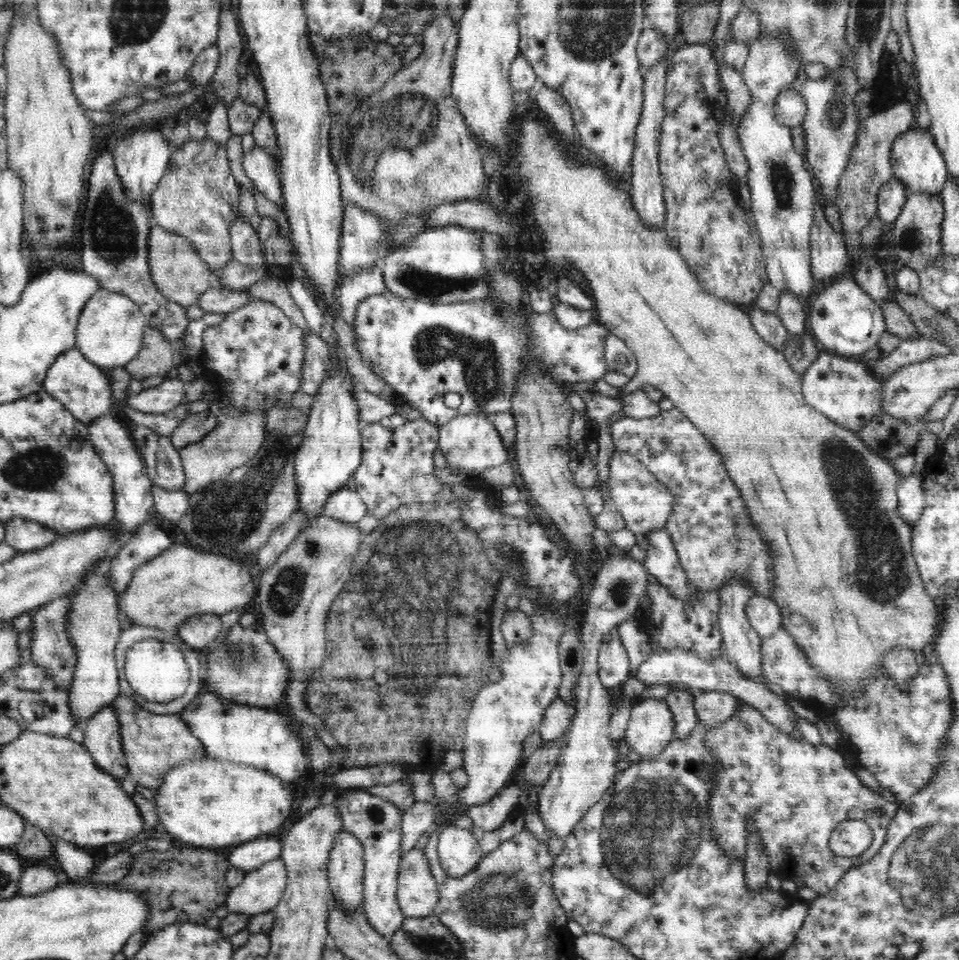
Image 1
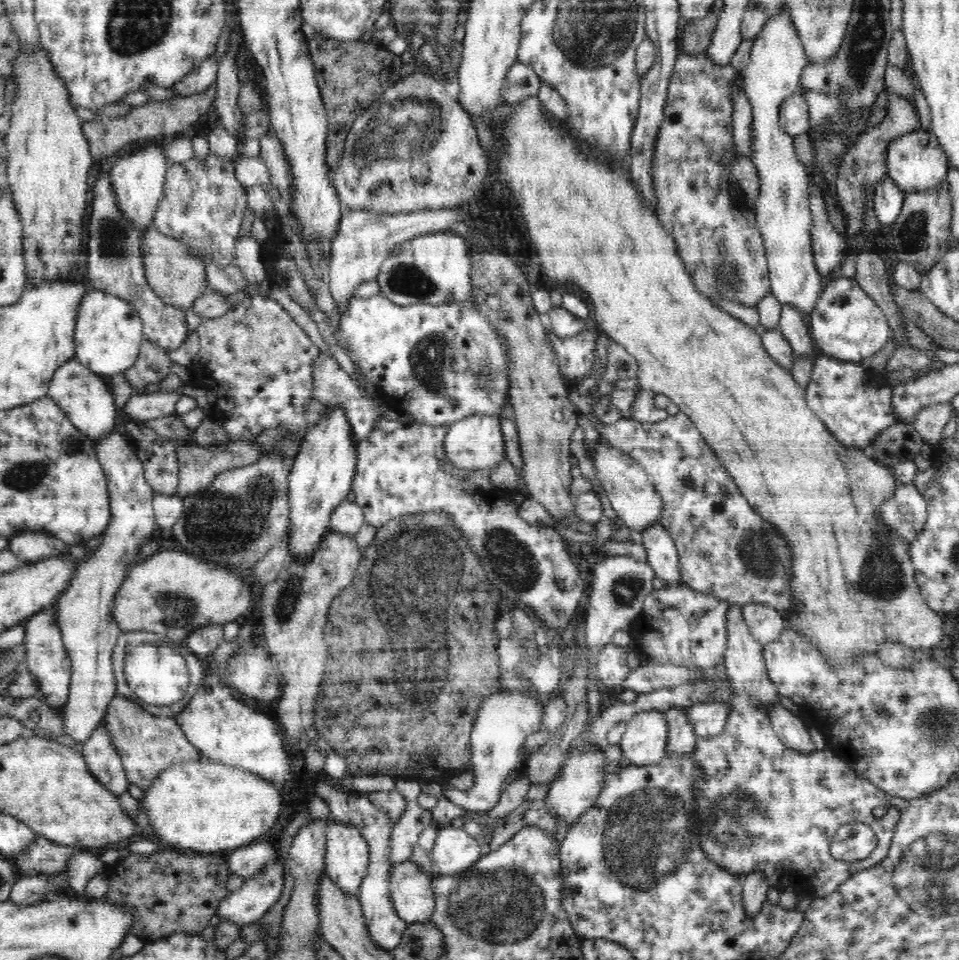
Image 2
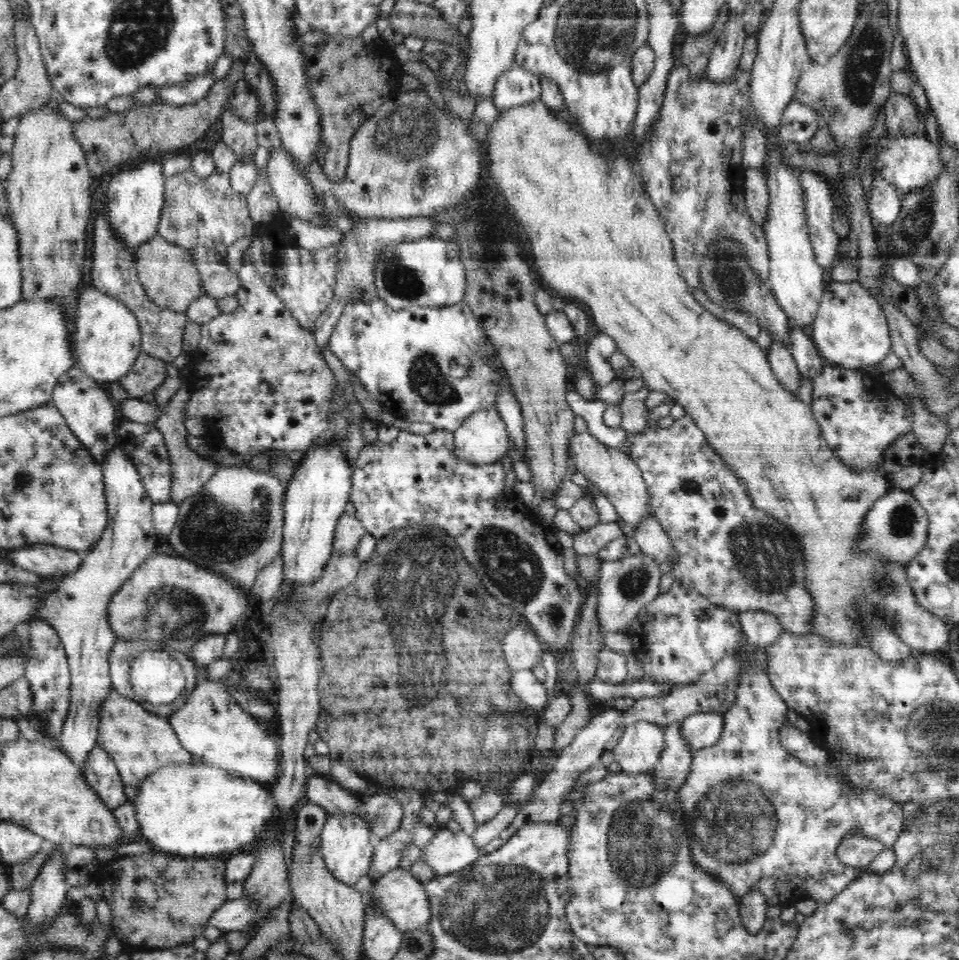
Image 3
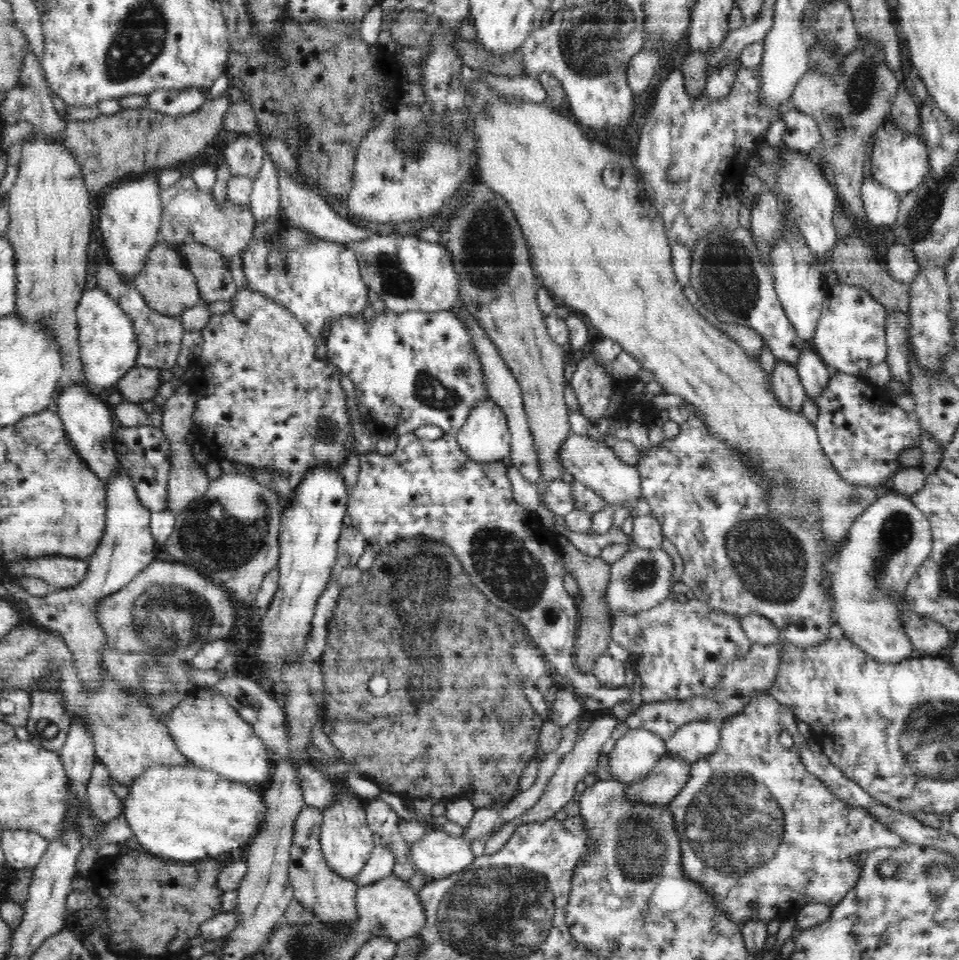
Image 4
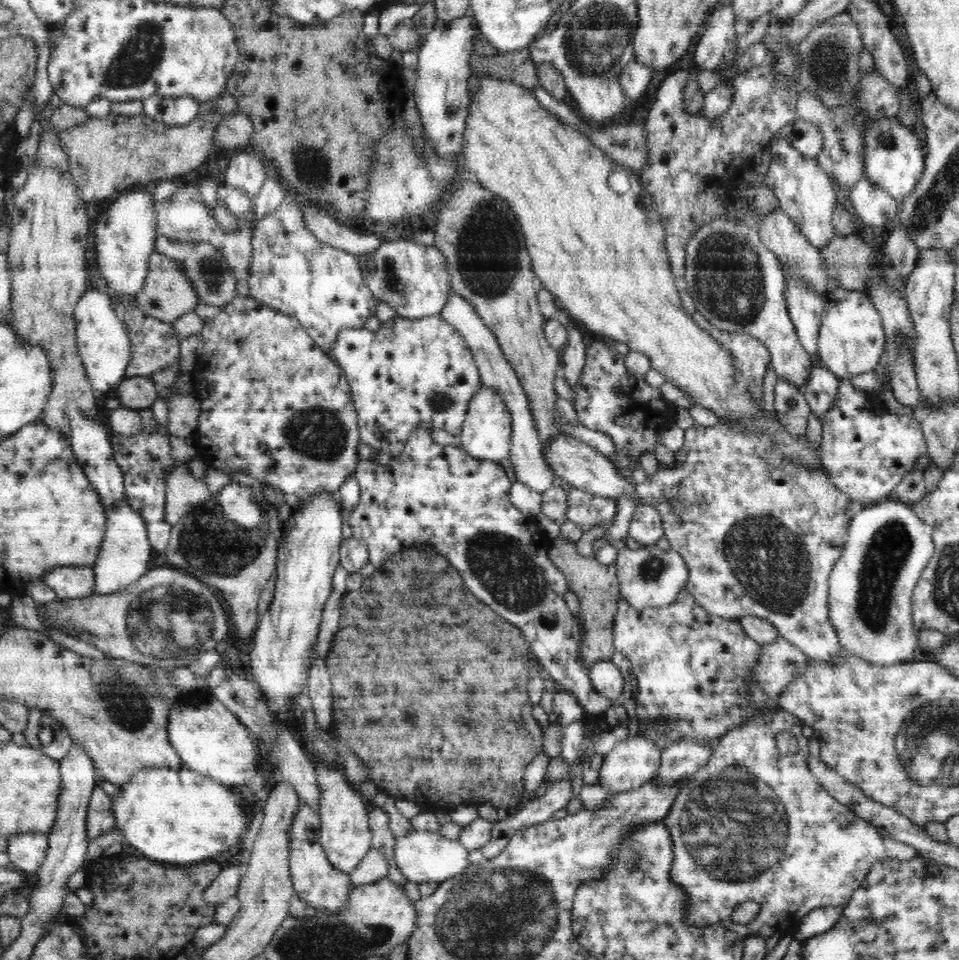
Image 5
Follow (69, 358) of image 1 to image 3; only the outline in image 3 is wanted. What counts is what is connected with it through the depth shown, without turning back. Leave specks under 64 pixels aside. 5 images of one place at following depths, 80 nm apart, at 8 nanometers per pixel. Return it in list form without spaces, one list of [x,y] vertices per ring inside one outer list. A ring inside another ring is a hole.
[[[73,367],[58,378],[54,392],[52,392],[51,403],[62,414],[62,417],[66,418],[66,425],[72,434],[92,453],[92,457],[101,466],[103,458],[117,444],[117,432],[114,432],[117,403],[113,398],[108,398],[109,394],[99,385],[96,380]]]

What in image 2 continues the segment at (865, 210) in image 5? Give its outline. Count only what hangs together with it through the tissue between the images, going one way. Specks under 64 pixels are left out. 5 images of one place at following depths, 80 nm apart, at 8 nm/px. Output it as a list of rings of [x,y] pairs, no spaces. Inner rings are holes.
[[[888,175],[874,188],[875,214],[882,225],[892,225],[900,216],[903,202],[908,195]]]

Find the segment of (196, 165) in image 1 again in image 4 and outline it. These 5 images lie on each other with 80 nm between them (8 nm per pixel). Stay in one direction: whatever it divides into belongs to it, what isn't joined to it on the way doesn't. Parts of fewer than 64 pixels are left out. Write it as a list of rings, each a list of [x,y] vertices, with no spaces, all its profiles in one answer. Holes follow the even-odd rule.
[[[190,174],[181,176],[180,180],[162,189],[160,201],[162,201],[162,214],[159,234],[160,239],[166,243],[182,246],[196,242],[209,246],[231,260],[231,256],[236,253],[242,256],[253,239],[257,220],[249,207],[234,205],[228,198],[223,205],[216,203],[214,192],[203,192]]]

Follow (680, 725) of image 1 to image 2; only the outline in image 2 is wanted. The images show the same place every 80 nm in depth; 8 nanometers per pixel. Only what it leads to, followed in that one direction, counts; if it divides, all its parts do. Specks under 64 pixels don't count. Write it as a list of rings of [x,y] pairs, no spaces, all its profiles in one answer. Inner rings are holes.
[[[671,706],[666,712],[668,721],[668,740],[666,744],[666,757],[678,755],[683,757],[694,753],[697,738],[692,723],[688,719],[687,710]]]

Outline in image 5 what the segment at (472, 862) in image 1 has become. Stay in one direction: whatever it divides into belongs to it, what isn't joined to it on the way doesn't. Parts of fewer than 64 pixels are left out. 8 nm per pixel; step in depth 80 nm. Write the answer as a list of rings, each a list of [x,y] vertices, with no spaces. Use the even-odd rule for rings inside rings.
[[[412,831],[409,835],[397,838],[394,862],[408,882],[420,885],[429,881],[446,882],[449,878],[464,873],[470,865],[468,856],[469,852],[459,840],[444,838],[438,831]]]

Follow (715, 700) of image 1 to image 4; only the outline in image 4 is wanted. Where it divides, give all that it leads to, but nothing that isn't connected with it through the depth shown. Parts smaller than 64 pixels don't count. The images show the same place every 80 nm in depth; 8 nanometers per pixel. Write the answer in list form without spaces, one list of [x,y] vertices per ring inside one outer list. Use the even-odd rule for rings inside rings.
[[[698,719],[683,724],[665,741],[668,755],[680,755],[691,766],[712,754],[720,742],[721,721]]]

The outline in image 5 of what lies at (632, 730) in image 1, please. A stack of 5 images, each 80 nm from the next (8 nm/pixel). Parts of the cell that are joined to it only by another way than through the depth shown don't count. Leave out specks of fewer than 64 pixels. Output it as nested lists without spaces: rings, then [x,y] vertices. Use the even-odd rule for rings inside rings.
[[[644,735],[626,738],[604,756],[599,769],[599,783],[608,787],[610,794],[638,788],[654,777],[661,754],[658,745]]]

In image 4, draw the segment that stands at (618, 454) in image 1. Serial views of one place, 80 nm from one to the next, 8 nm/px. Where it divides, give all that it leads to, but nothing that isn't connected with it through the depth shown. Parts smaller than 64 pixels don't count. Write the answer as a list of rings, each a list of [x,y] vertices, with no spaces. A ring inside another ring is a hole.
[[[570,433],[570,436],[562,442],[562,448],[558,450],[558,459],[564,465],[564,471],[574,477],[574,481],[582,482],[587,488],[594,490],[610,505],[634,508],[636,500],[642,496],[641,479],[639,470],[614,455],[614,449],[602,445],[600,441],[588,437]]]

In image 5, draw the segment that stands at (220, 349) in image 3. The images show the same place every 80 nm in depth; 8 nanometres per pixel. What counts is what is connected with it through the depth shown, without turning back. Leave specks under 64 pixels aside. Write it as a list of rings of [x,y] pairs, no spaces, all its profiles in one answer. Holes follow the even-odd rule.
[[[237,295],[212,319],[206,319],[201,330],[204,341],[204,350],[196,360],[192,375],[192,385],[194,396],[200,400],[200,418],[196,435],[193,437],[194,447],[197,456],[200,457],[210,467],[222,470],[223,473],[232,472],[245,473],[254,477],[258,481],[274,488],[282,490],[288,497],[290,508],[297,509],[307,500],[308,495],[327,492],[329,495],[338,495],[342,484],[355,473],[358,464],[356,447],[360,440],[357,411],[353,404],[351,389],[346,379],[346,374],[332,361],[320,346],[306,332],[306,329],[293,316],[286,315],[282,311],[272,309],[256,301],[254,297]]]

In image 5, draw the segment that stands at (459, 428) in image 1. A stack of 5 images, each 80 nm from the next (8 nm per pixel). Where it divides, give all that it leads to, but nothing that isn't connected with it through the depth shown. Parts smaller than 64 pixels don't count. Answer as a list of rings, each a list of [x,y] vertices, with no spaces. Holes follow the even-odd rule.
[[[481,386],[481,390],[471,398],[458,439],[462,447],[472,458],[487,461],[501,461],[509,458],[512,432],[512,417],[506,409],[502,397],[492,389]]]

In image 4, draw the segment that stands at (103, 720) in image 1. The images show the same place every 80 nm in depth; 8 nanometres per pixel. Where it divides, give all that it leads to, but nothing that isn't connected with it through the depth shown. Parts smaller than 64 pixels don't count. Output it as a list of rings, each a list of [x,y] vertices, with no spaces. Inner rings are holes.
[[[95,757],[93,772],[86,787],[86,804],[90,807],[90,813],[104,824],[110,823],[123,812],[123,800],[116,796],[110,782],[112,779],[106,764]]]

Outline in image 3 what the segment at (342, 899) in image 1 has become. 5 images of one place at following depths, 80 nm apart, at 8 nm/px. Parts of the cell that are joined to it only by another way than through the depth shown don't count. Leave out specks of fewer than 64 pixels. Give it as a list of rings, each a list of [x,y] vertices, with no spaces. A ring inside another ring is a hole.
[[[328,814],[321,833],[321,854],[326,869],[338,881],[355,887],[356,884],[368,876],[371,870],[375,852],[375,839],[369,826],[359,814]]]

